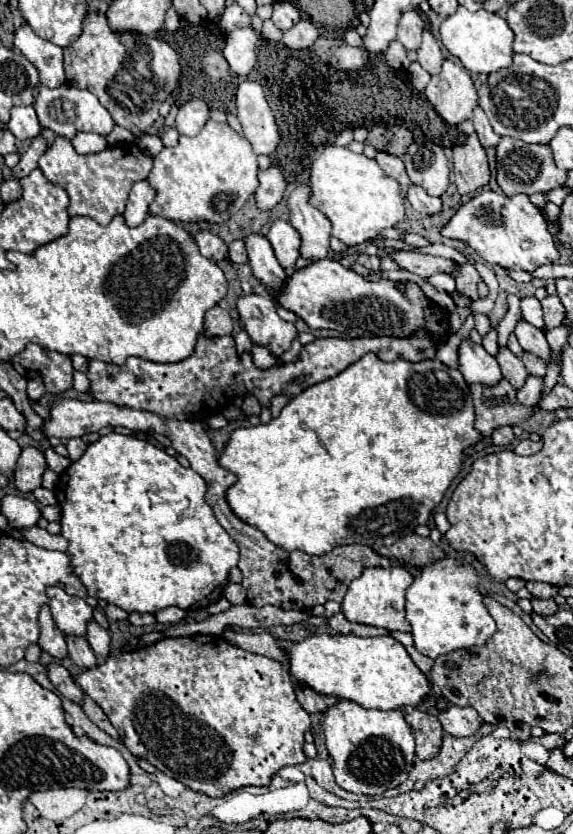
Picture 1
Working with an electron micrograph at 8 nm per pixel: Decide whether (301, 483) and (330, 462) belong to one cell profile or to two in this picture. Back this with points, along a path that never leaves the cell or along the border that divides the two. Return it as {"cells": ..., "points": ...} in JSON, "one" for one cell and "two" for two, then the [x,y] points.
{"cells":"one","points":[[313,470]]}

